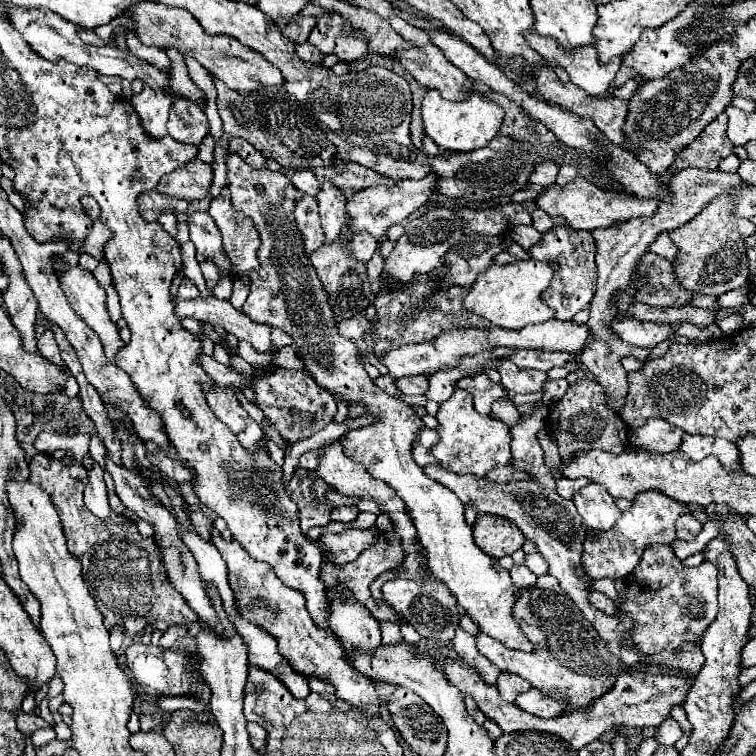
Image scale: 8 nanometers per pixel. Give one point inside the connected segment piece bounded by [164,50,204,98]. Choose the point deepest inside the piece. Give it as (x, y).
(180, 79)

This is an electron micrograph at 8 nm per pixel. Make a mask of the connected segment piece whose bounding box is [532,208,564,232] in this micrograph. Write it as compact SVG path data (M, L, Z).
M536 208L534 212L532 212L532 226L538 230L538 232L544 232L544 230L550 230L552 226L556 226L556 224L564 224L564 220L562 218L552 218L552 216L548 216L544 210L540 210L540 208Z

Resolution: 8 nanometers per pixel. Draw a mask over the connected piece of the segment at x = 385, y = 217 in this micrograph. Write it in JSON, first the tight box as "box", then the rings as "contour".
{"box":[348,174,436,238],"contour":[[[428,174],[422,180],[400,180],[396,186],[368,186],[348,198],[348,216],[352,218],[352,232],[370,232],[374,238],[380,238],[388,226],[400,224],[408,214],[418,210],[432,194],[436,192],[436,178]]]}

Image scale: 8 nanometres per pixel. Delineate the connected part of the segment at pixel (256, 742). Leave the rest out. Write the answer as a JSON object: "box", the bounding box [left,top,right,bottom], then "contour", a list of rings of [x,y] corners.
{"box":[248,722,268,750],"contour":[[[250,722],[248,724],[248,732],[250,732],[250,742],[256,750],[262,750],[264,744],[266,744],[266,738],[268,738],[268,730],[264,730],[264,726],[256,724],[256,722]]]}

